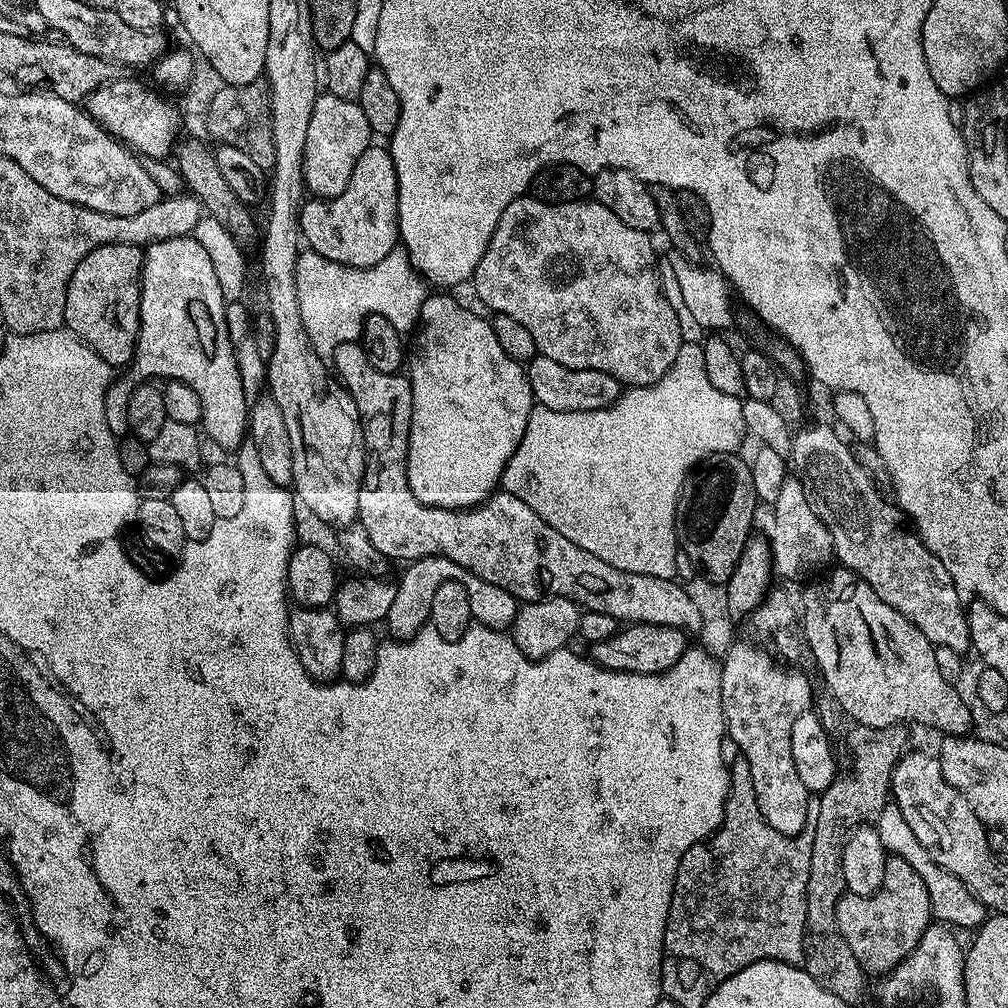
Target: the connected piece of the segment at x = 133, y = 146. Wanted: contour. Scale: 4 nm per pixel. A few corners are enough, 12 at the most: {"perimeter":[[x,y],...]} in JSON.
{"perimeter":[[131,78],[88,95],[86,111],[133,153],[160,160],[181,109]]}

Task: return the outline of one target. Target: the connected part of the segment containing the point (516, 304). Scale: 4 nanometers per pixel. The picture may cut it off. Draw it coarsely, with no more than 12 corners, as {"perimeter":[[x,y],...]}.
{"perimeter":[[519,196],[471,278],[537,353],[641,388],[682,343],[653,237]]}

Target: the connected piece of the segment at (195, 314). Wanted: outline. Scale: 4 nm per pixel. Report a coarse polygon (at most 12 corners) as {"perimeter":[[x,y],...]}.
{"perimeter":[[193,235],[144,248],[130,386],[164,376],[202,398],[218,447],[245,443],[250,399],[222,289]]}

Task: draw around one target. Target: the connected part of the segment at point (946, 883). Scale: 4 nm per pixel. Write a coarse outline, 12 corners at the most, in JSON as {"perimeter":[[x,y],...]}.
{"perimeter":[[894,802],[875,829],[885,853],[922,878],[932,915],[975,930],[984,903],[914,838]]}

